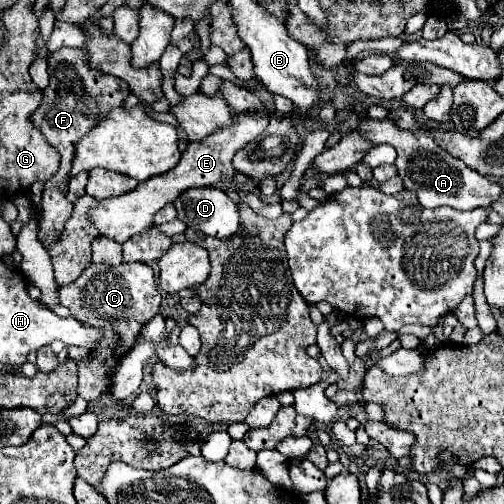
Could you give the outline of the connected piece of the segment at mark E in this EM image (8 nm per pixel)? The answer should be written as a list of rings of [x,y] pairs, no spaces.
[[[235,116],[235,128],[223,128],[223,132],[217,132],[215,136],[207,136],[207,140],[199,140],[199,142],[191,142],[187,146],[187,150],[183,152],[179,164],[175,168],[171,168],[171,172],[165,172],[163,176],[153,176],[147,182],[141,182],[135,190],[123,194],[123,196],[115,196],[115,198],[107,198],[97,202],[97,206],[89,208],[89,220],[91,224],[99,230],[99,234],[115,240],[115,242],[123,242],[127,238],[131,238],[133,234],[143,232],[143,228],[153,226],[153,216],[155,212],[159,212],[165,204],[171,204],[183,190],[187,188],[195,188],[195,186],[215,186],[221,180],[231,182],[237,174],[237,170],[233,168],[233,156],[239,148],[243,148],[245,144],[249,144],[251,140],[255,140],[263,130],[267,128],[267,116]]]

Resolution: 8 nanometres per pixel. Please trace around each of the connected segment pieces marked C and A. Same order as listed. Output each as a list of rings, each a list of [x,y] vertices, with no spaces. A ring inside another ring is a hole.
[[[131,262],[119,266],[91,264],[83,274],[69,286],[59,288],[59,300],[69,312],[89,324],[103,326],[107,336],[103,336],[99,348],[91,352],[89,362],[77,362],[79,366],[79,396],[87,402],[97,400],[111,386],[111,374],[119,364],[119,358],[133,346],[141,328],[159,314],[161,294],[155,286],[155,274],[145,262]],[[105,324],[111,324],[109,328]]]
[[[337,110],[335,120],[343,122],[343,126],[341,126],[343,132],[361,128],[363,136],[371,138],[373,144],[391,144],[397,150],[395,166],[399,170],[399,178],[403,180],[405,190],[411,190],[411,192],[417,194],[417,200],[423,208],[435,208],[435,206],[451,206],[455,210],[473,210],[473,208],[479,208],[479,206],[487,208],[503,196],[503,188],[499,184],[495,184],[489,178],[481,176],[479,172],[471,170],[467,164],[463,164],[463,160],[451,156],[445,148],[441,148],[435,142],[435,138],[431,136],[431,132],[427,128],[421,128],[421,132],[417,136],[409,130],[401,130],[389,118],[371,120],[369,116],[359,126],[359,118],[355,116],[355,112],[347,114],[345,110]]]

